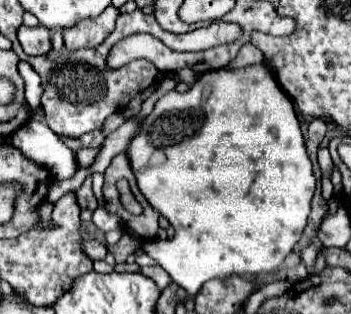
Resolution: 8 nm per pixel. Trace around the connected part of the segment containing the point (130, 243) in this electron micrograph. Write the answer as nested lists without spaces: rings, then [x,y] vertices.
[[[123,232],[123,238],[115,246],[107,246],[107,250],[115,256],[117,264],[123,264],[127,260],[127,256],[133,254],[139,246],[141,246],[141,242],[139,242],[139,238],[135,238],[135,234]]]

